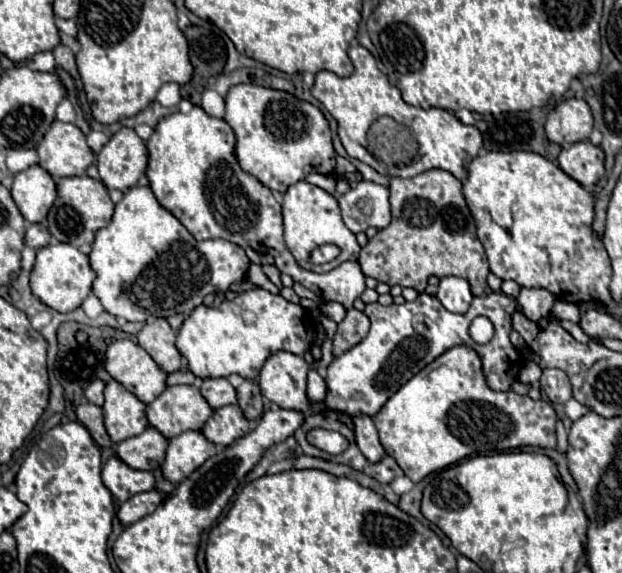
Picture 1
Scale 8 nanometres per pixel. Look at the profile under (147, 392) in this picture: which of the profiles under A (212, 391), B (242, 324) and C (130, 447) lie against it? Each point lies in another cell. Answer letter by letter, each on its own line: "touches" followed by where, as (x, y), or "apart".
A: apart
B: apart
C: apart

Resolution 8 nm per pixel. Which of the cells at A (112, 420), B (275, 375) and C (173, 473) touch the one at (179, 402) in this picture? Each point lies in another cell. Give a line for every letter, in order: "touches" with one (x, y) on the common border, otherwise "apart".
A: touches (145, 416)
B: apart
C: touches (183, 432)

